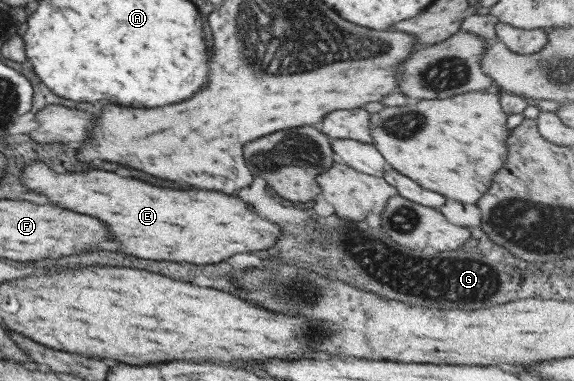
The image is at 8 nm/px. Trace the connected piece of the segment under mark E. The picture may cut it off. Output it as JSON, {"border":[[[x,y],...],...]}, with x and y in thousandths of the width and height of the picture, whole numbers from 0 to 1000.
{"border":[[[56,423],[38,451],[38,483],[115,551],[181,577],[209,656],[237,677],[376,693],[420,661],[460,661],[488,619],[481,588],[446,567],[432,546],[434,535],[387,504],[289,499],[185,446],[98,457],[87,436],[73,423]]]}

